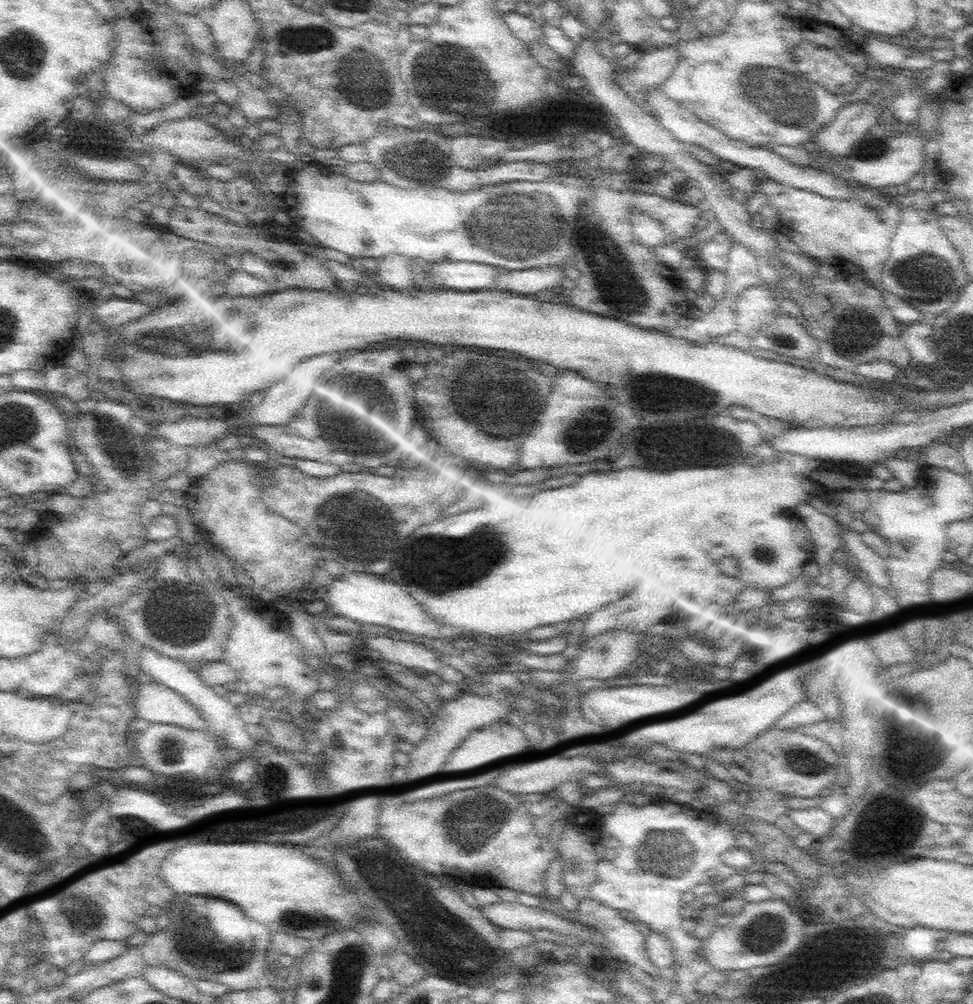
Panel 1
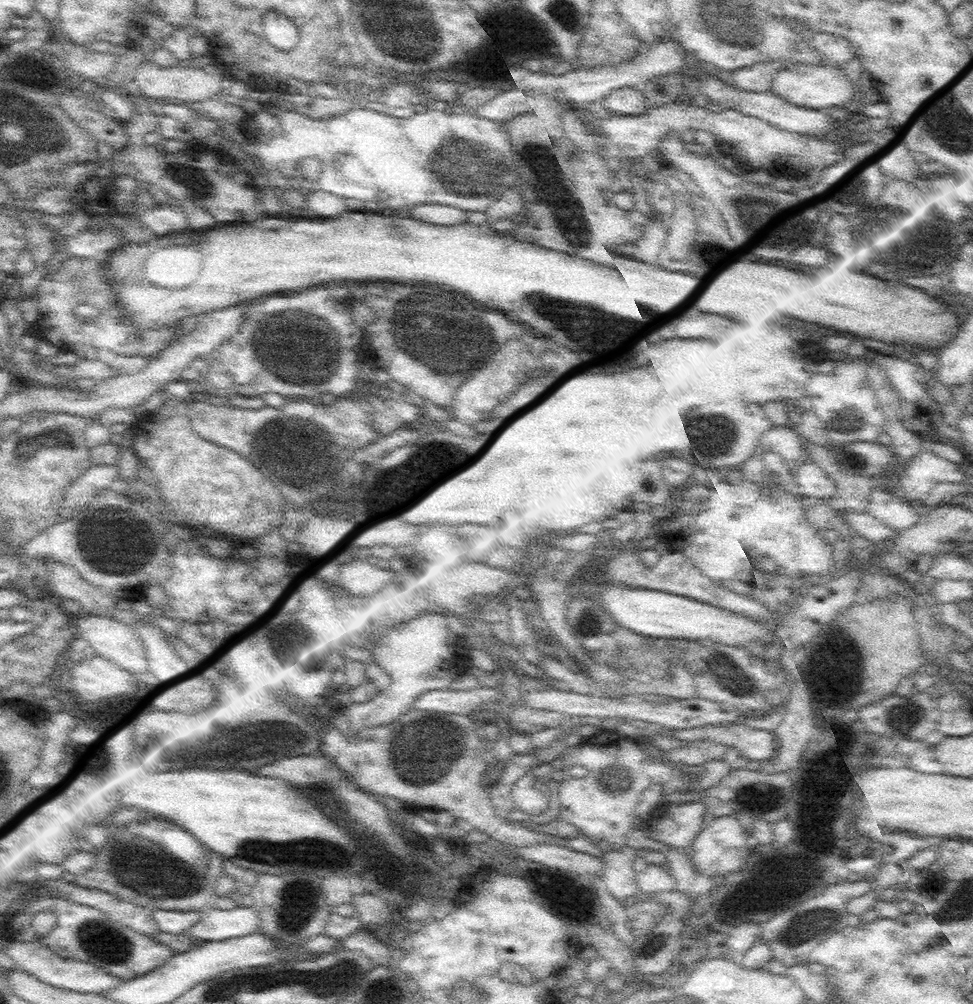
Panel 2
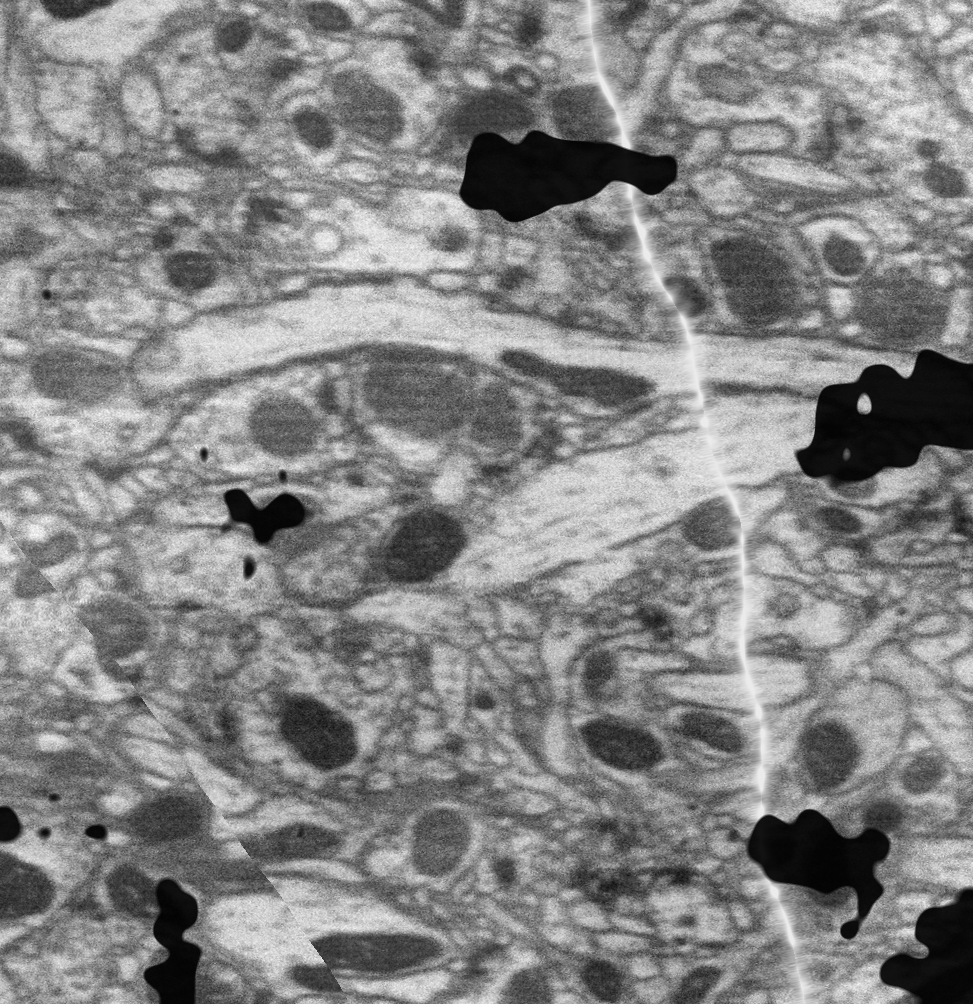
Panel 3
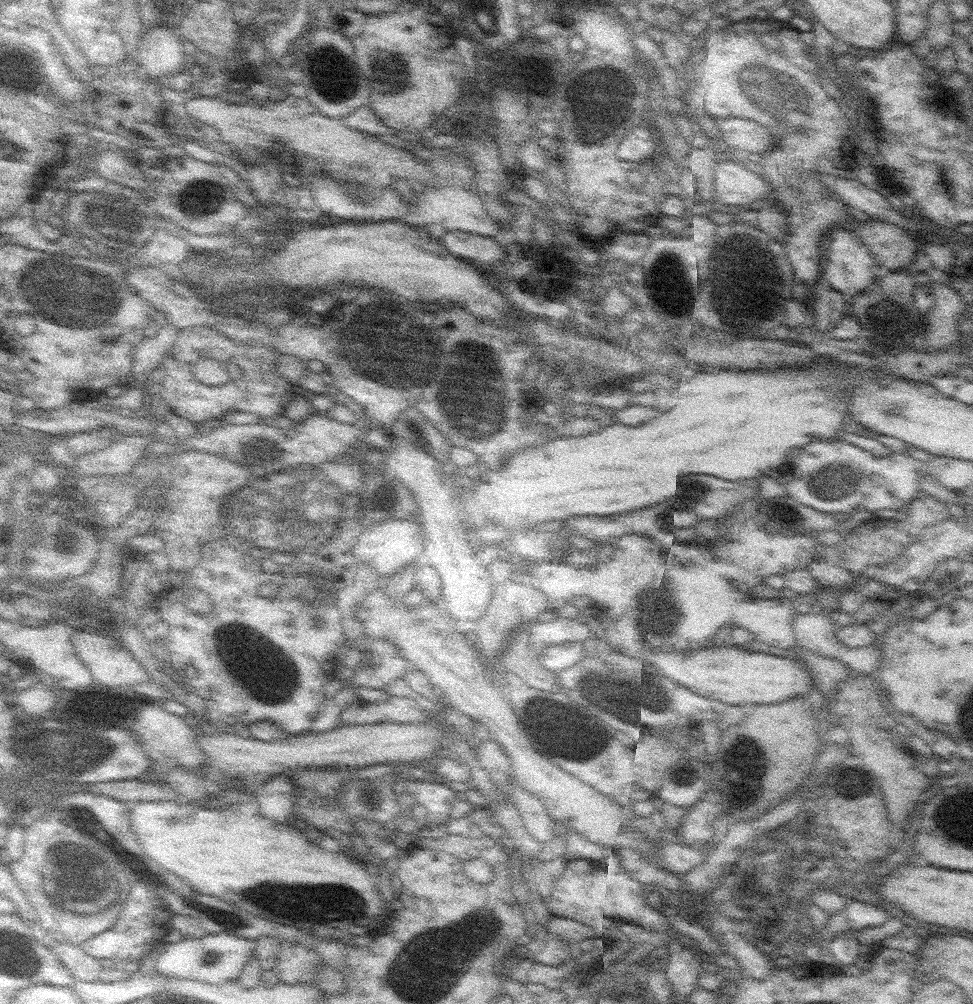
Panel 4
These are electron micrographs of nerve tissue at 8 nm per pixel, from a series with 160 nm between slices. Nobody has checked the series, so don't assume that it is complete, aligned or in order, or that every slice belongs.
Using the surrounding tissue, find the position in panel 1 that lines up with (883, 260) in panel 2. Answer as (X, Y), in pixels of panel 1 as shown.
(950, 376)

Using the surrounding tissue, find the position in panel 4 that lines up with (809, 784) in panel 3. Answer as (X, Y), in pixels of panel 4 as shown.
(736, 782)

